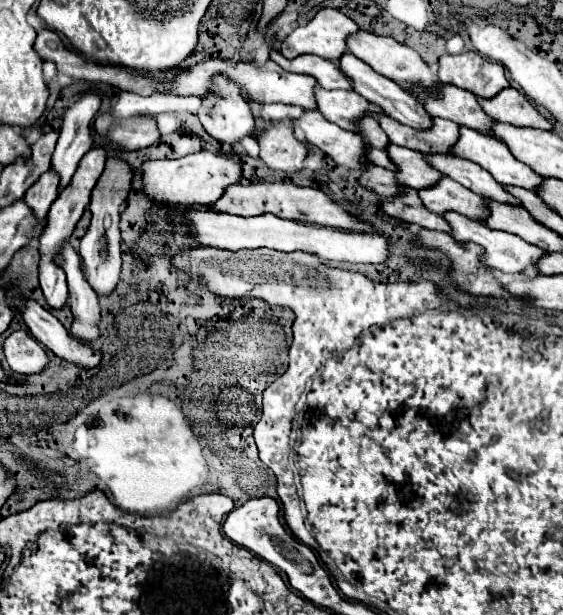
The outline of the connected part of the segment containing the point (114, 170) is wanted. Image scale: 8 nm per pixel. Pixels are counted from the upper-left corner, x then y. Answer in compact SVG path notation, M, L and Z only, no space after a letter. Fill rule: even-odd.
M110 157L106 161L106 169L104 169L102 177L98 179L96 187L92 189L92 201L90 201L92 223L80 241L80 257L84 259L86 279L98 295L110 295L120 277L120 243L122 243L122 239L120 239L120 229L118 229L118 219L120 219L118 207L122 201L126 201L126 197L130 193L132 177L134 177L134 171L124 159Z

